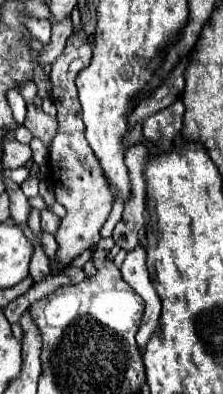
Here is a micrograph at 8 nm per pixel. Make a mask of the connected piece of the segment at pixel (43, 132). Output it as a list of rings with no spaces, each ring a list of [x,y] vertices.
[[[27,105],[27,117],[25,117],[25,127],[33,133],[35,139],[41,139],[43,145],[49,149],[51,141],[57,131],[57,119],[43,113],[35,105]]]

